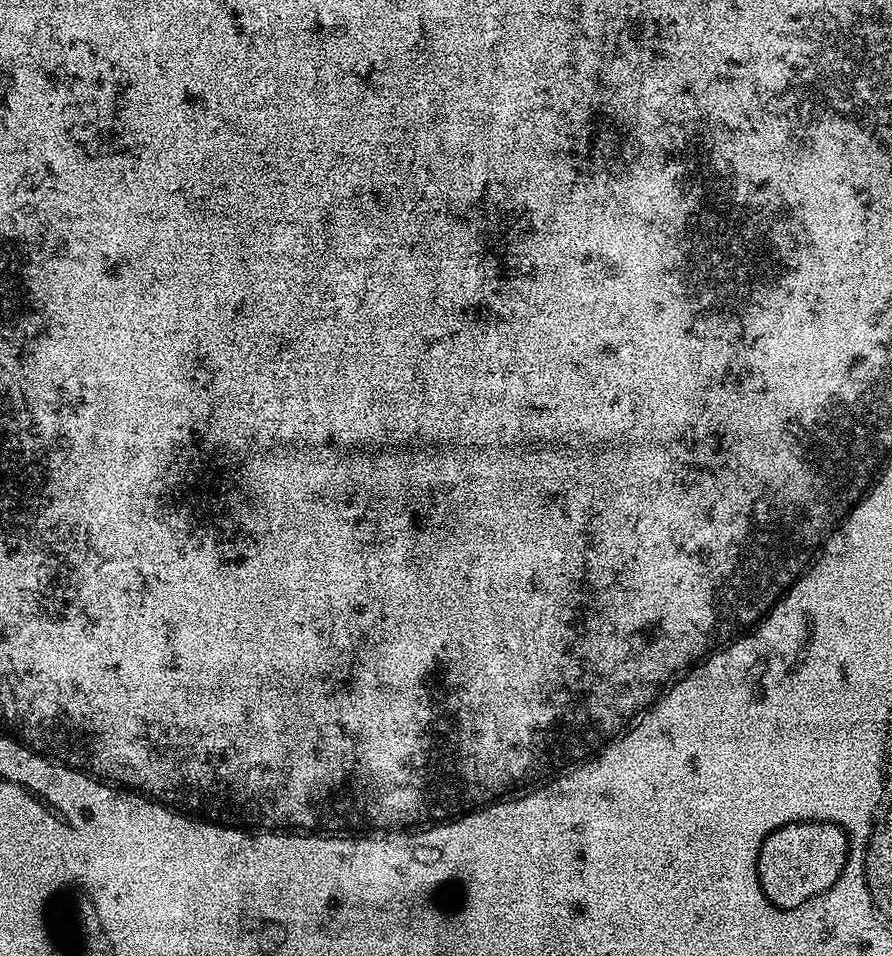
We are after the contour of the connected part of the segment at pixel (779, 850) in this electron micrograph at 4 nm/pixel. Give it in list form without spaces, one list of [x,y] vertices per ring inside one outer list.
[[[805,820],[771,832],[759,852],[756,869],[763,892],[779,908],[793,908],[829,889],[841,876],[848,857],[848,836],[837,824]]]

